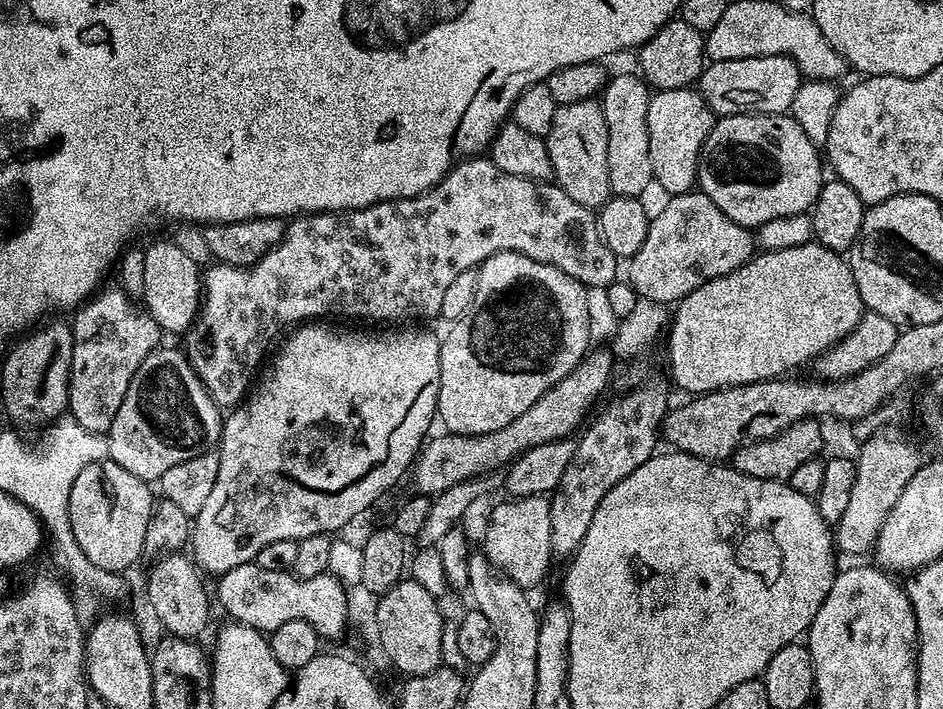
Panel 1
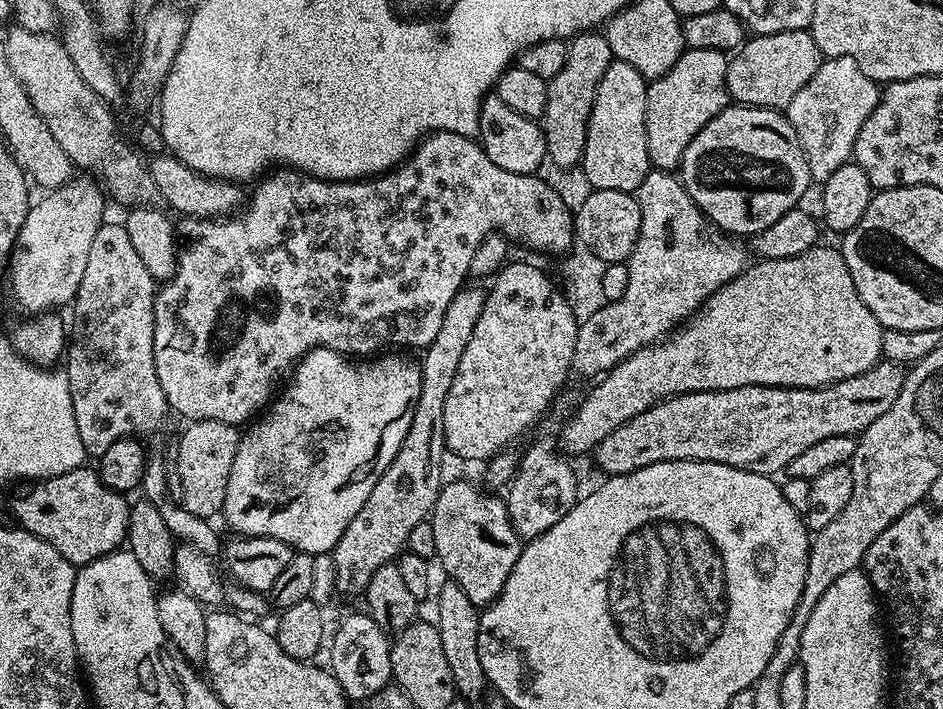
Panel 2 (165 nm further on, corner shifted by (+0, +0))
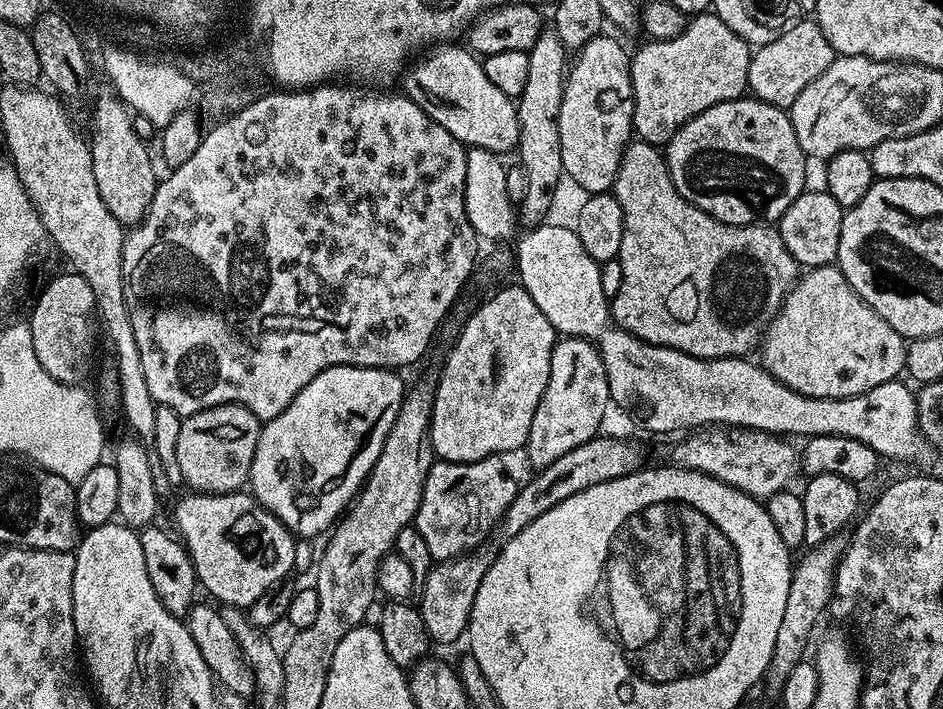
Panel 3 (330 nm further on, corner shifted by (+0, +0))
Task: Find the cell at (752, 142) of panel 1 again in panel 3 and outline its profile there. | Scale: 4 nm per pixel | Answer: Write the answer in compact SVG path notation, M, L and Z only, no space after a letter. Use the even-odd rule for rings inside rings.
M741 98L739 100L731 100L730 102L722 102L718 106L710 106L710 110L702 110L702 114L698 114L690 122L683 124L668 139L666 159L668 162L668 173L678 190L678 194L682 194L682 198L686 198L686 202L690 202L696 208L701 208L703 212L710 214L715 220L721 220L723 224L745 223L744 204L756 215L753 217L759 218L761 221L779 221L784 211L794 202L794 198L798 198L800 193L805 191L804 179L807 177L809 163L802 150L802 146L798 146L798 134L794 134L791 115L783 108L775 108L772 104L767 104L755 98Z

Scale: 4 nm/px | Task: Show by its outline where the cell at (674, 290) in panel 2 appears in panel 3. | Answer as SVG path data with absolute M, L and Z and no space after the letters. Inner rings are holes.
M633 139L627 150L622 154L622 162L618 166L616 180L612 183L611 191L616 197L618 206L622 206L624 229L622 230L622 246L618 257L622 266L622 286L618 286L618 294L611 297L612 320L618 328L634 334L640 340L645 340L658 346L673 348L703 360L721 360L724 356L744 358L749 355L752 347L757 347L758 341L765 335L766 329L780 311L788 291L798 279L798 265L790 250L786 250L786 242L782 242L779 231L764 222L745 222L743 224L723 224L706 214L701 208L696 208L674 186L668 173L668 162L665 153L657 145L647 144L645 140Z

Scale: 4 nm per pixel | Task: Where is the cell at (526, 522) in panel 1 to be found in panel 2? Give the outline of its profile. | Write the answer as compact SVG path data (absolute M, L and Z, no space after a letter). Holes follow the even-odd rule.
M555 439L534 441L524 456L519 457L516 475L506 488L506 503L514 530L525 541L550 530L554 522L562 522L564 515L576 505L576 472L568 463L569 457L562 454Z

